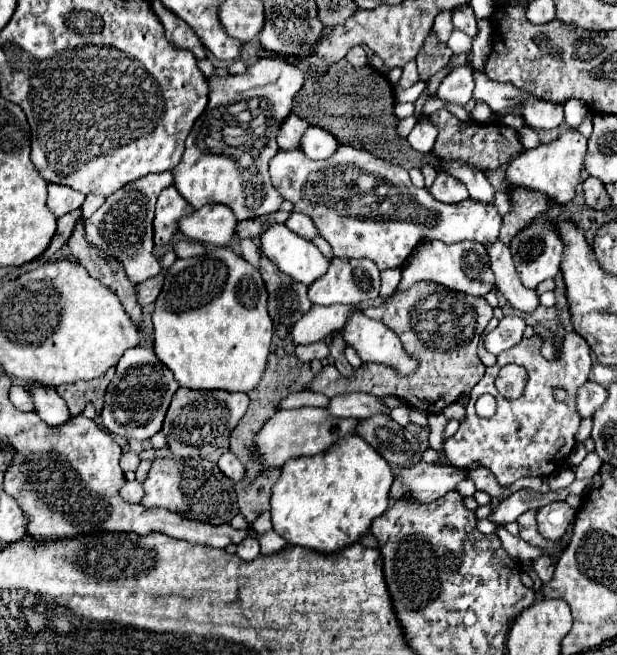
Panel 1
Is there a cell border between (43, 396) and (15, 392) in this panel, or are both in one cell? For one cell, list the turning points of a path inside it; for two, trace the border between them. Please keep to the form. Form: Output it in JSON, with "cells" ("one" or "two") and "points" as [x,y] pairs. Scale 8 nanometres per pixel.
{"cells":"two","points":[[25,385],[25,388],[31,393],[34,402],[35,412]]}

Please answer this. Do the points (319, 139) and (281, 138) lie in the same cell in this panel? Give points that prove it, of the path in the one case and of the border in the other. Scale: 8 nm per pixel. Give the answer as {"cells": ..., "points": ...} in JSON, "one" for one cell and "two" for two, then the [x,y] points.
{"cells":"two","points":[[299,148],[300,139],[302,138],[302,135],[306,132],[306,129],[309,127],[309,125]]}

